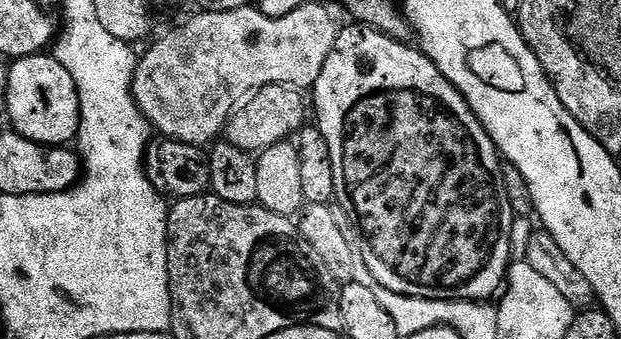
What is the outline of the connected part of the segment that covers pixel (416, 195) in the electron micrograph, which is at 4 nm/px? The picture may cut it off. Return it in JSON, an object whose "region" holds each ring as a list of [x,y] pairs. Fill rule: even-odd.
{"region":[[[356,22],[350,23],[350,28],[342,27],[338,31],[335,38],[335,46],[331,50],[331,54],[327,54],[327,62],[323,62],[323,70],[319,74],[319,78],[313,83],[311,95],[313,95],[313,104],[317,107],[317,120],[316,123],[321,129],[323,138],[327,138],[327,150],[331,150],[331,166],[335,166],[335,200],[339,205],[341,203],[340,211],[346,212],[349,215],[351,223],[357,227],[357,232],[361,235],[360,247],[363,251],[360,253],[359,260],[364,268],[371,270],[371,274],[375,278],[375,282],[379,282],[379,286],[387,286],[387,290],[395,290],[395,294],[403,294],[411,298],[427,298],[428,300],[479,300],[482,302],[488,301],[489,296],[496,297],[502,291],[503,285],[507,280],[507,273],[511,263],[509,255],[513,252],[513,223],[515,217],[513,215],[513,207],[511,202],[507,202],[507,186],[503,186],[503,170],[501,165],[503,157],[498,152],[497,147],[494,146],[492,138],[487,134],[487,130],[479,122],[479,118],[471,110],[464,98],[457,93],[457,90],[451,86],[451,82],[447,82],[447,78],[443,78],[443,74],[430,60],[425,57],[425,53],[421,51],[420,47],[414,46],[409,42],[402,42],[399,40],[392,40],[387,34],[383,34],[379,30],[369,28],[365,24],[358,24]]]}

